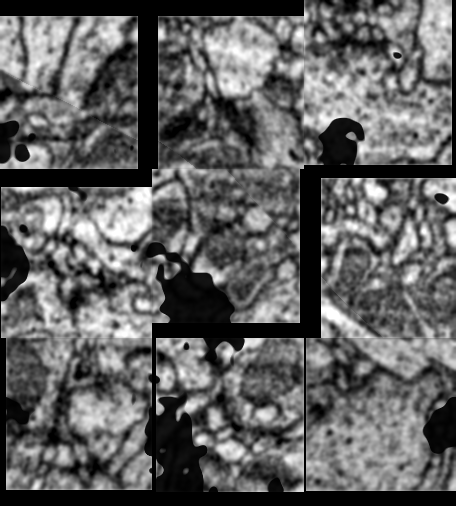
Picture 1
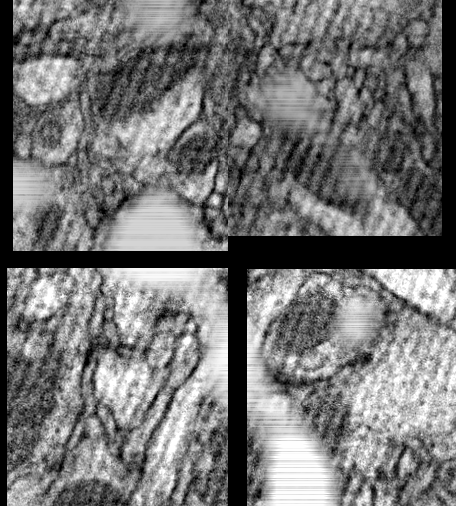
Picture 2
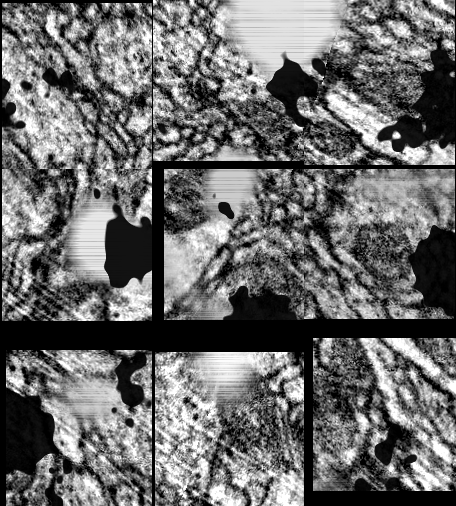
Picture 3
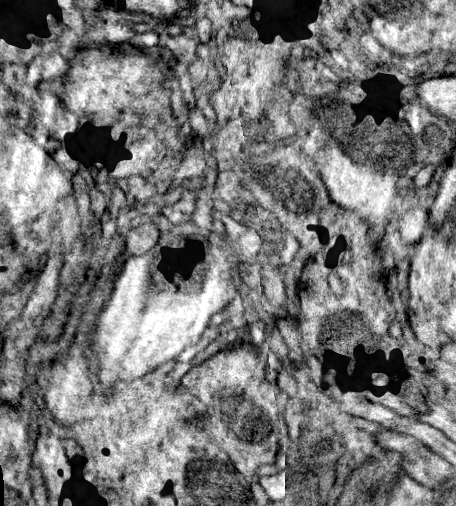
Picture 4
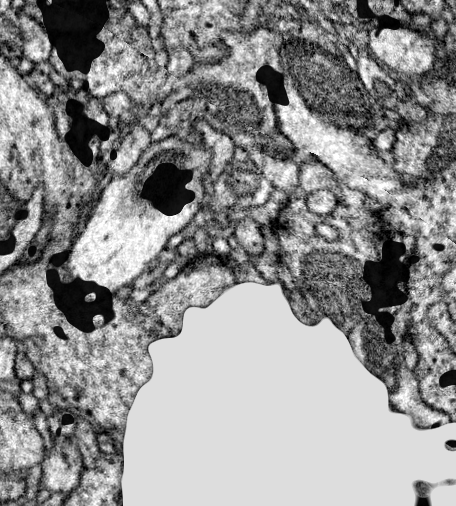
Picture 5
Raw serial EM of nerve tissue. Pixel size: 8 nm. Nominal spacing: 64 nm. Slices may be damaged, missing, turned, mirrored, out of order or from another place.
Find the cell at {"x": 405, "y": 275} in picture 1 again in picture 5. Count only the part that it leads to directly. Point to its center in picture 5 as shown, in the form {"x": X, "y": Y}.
{"x": 125, "y": 159}

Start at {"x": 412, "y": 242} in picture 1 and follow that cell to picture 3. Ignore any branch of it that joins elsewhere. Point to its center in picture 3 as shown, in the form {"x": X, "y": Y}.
{"x": 144, "y": 158}

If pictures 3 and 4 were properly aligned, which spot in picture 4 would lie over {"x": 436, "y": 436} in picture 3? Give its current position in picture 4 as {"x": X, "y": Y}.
{"x": 404, "y": 476}

